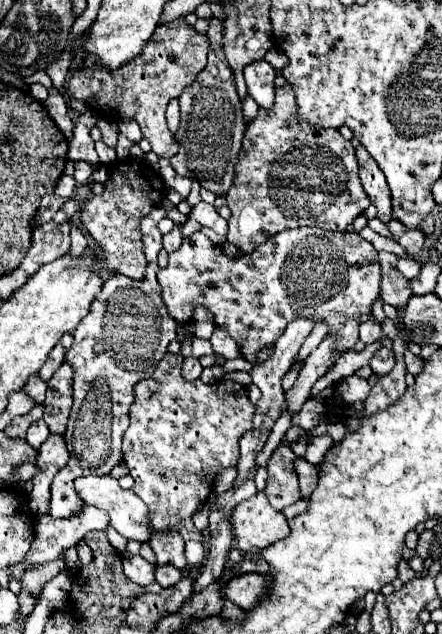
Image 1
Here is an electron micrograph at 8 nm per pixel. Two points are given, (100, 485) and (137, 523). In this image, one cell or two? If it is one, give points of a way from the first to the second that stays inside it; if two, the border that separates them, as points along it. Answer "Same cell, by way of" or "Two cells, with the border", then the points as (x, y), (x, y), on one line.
Same cell, by way of (132, 526)

